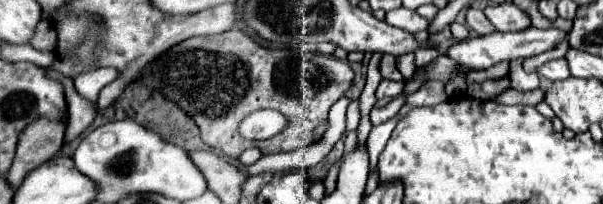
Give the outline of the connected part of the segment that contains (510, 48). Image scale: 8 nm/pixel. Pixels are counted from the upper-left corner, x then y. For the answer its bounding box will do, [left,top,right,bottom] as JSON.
[445,26,567,72]

